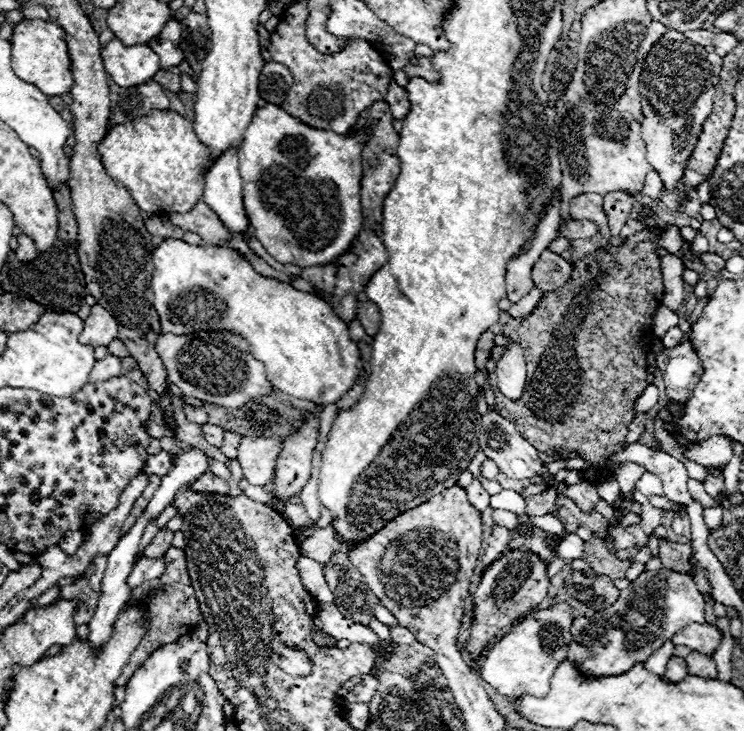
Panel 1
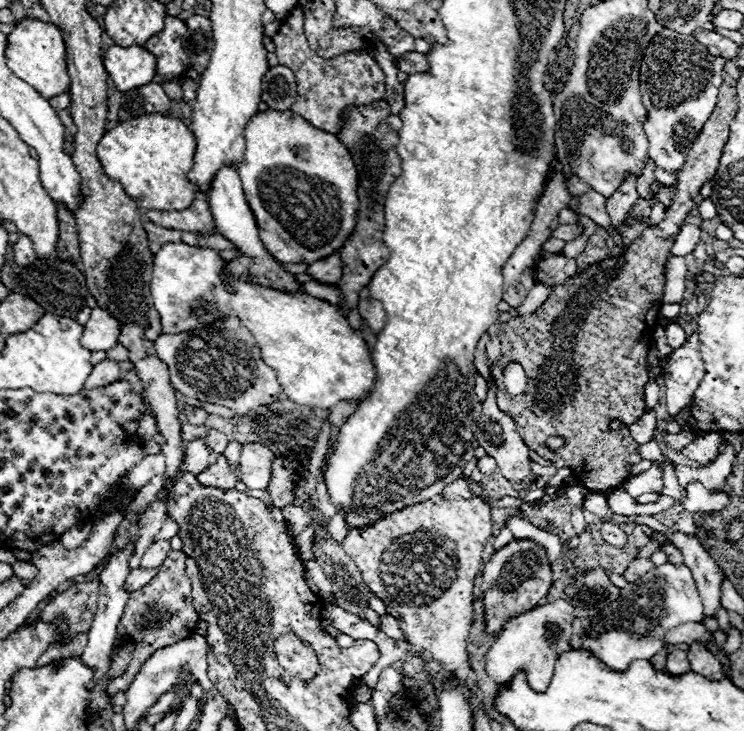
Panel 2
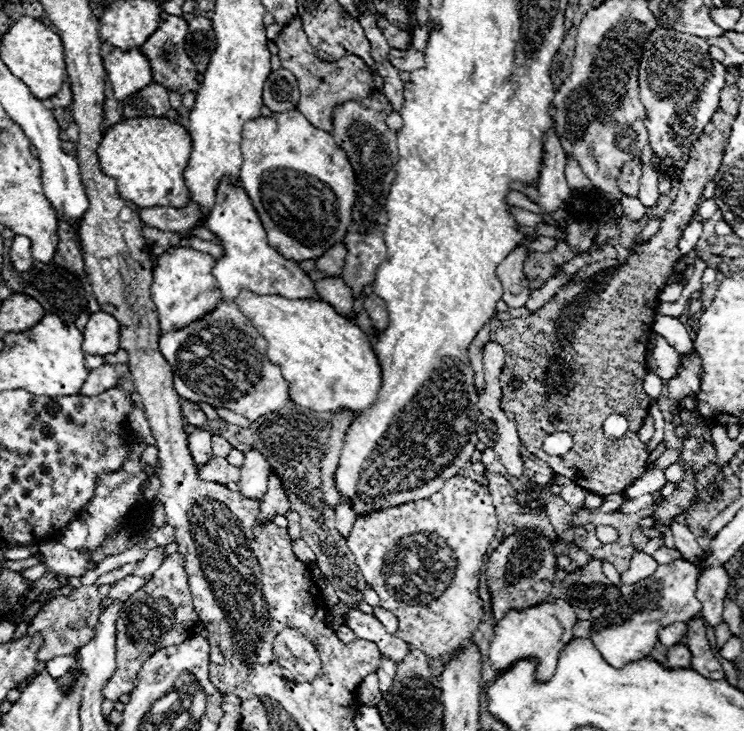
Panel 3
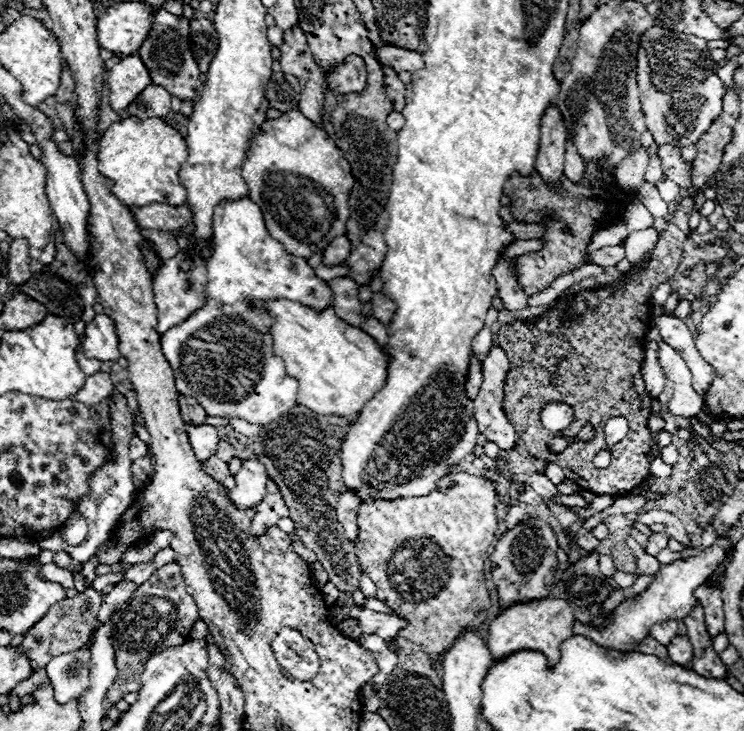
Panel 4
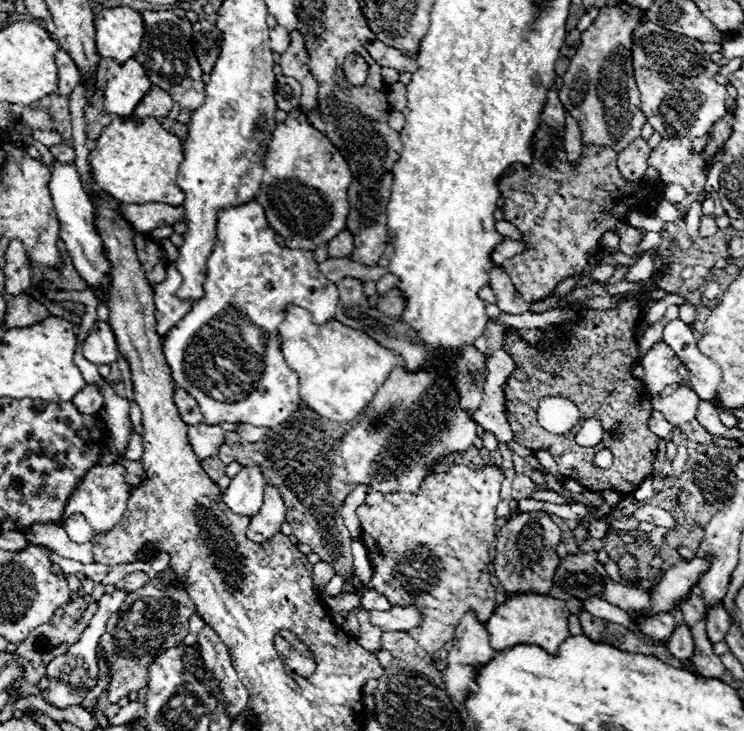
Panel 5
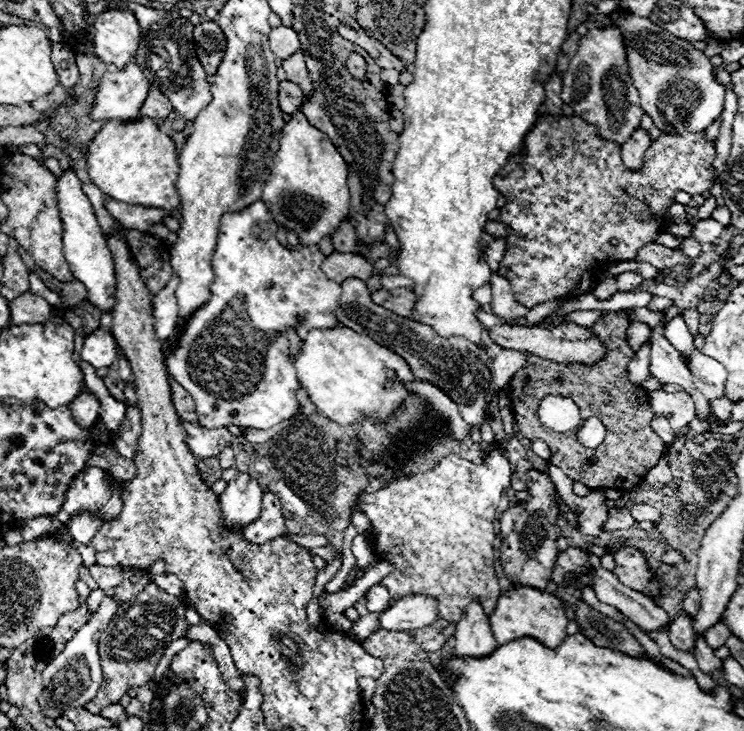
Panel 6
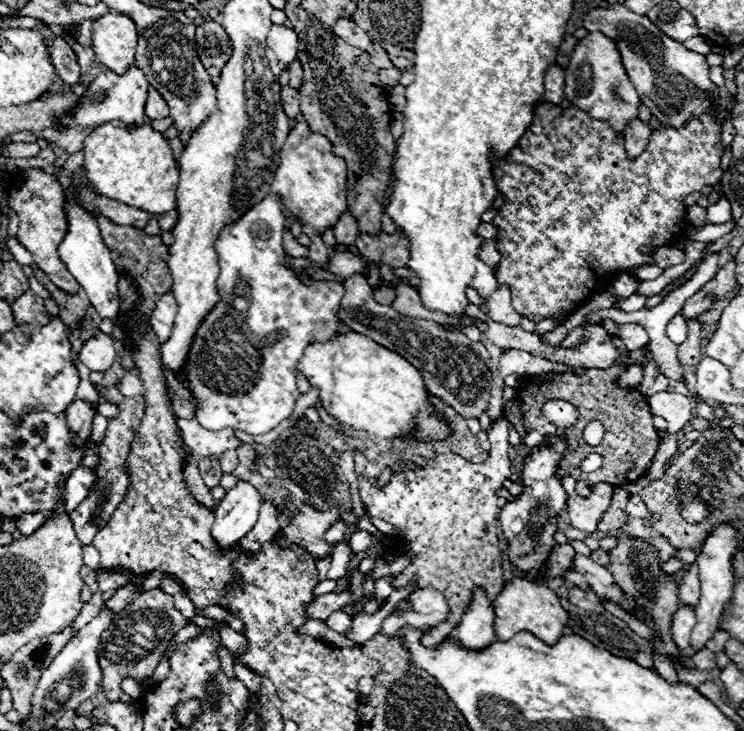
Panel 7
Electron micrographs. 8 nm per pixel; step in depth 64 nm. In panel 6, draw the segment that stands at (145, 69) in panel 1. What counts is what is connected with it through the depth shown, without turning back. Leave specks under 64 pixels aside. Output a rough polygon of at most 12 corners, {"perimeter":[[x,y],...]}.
{"perimeter":[[136,62],[102,76],[94,120],[136,120],[150,82]]}

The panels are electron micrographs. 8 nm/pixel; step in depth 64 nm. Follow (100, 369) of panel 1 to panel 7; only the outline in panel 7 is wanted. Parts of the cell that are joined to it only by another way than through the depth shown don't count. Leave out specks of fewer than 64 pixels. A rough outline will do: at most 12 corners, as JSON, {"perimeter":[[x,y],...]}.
{"perimeter":[[84,400],[68,408],[68,426],[82,444],[90,436],[94,408]]}

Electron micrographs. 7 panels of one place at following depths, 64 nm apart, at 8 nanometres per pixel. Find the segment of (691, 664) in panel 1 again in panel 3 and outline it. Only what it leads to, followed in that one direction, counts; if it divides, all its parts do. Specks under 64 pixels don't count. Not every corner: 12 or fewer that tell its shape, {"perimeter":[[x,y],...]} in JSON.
{"perimeter":[[702,616],[690,620],[686,636],[690,668],[708,680],[722,680],[710,650]]}

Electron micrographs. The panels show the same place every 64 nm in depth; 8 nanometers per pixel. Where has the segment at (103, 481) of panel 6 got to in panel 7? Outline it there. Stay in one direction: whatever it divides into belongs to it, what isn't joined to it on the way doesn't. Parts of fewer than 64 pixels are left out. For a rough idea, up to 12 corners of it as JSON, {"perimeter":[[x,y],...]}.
{"perimeter":[[76,468],[66,480],[66,512],[90,494],[96,474]]}

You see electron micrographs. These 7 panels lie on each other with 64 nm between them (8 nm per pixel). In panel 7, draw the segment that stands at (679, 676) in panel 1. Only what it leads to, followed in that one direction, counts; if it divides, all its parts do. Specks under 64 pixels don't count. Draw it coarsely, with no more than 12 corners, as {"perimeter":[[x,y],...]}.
{"perimeter":[[682,606],[670,626],[674,644],[690,648],[694,610]]}

